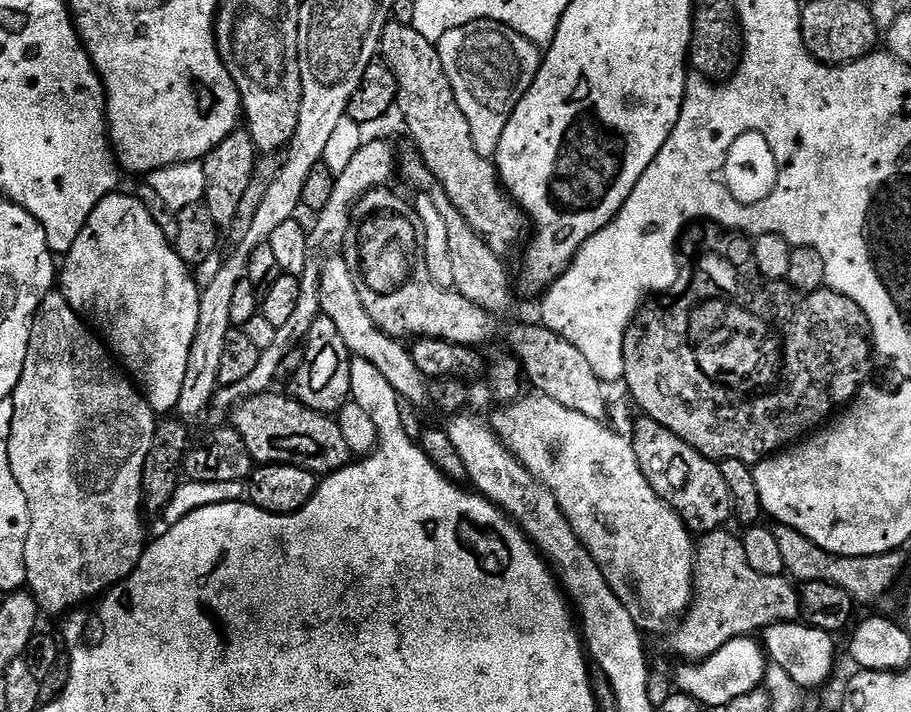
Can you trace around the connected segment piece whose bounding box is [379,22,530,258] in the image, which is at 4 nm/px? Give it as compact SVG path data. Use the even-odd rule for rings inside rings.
M389 22L384 25L379 55L394 74L398 113L409 134L416 139L414 147L431 170L432 177L442 186L458 214L462 214L469 226L484 239L486 246L490 246L496 256L507 257L507 252L514 251L516 243L523 238L524 227L527 229L530 221L520 205L505 192L495 163L474 150L470 125L466 123L466 114L458 110L436 44L422 38L412 25Z

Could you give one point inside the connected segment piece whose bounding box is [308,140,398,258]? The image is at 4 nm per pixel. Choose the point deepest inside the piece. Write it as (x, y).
(372, 165)

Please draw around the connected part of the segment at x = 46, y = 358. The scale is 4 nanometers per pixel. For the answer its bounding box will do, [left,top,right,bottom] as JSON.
[8,292,158,613]

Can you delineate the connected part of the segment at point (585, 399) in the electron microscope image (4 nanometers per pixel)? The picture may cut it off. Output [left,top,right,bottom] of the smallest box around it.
[508,323,608,422]

